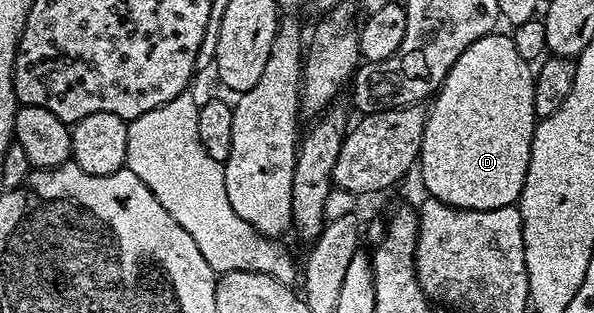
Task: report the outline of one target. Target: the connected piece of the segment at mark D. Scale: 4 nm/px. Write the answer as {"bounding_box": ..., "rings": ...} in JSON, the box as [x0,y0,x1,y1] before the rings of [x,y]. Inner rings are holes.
{"bounding_box":[419,33,539,209],"rings":[[[494,33],[479,37],[451,65],[437,94],[432,96],[423,129],[419,158],[421,183],[432,198],[459,209],[499,209],[514,206],[521,198],[523,181],[531,157],[533,129],[539,120],[535,113],[534,68],[515,50],[512,34]]]}

